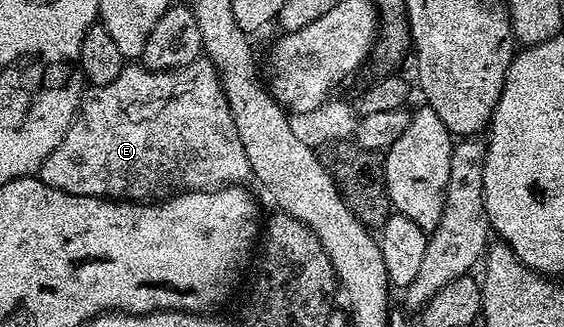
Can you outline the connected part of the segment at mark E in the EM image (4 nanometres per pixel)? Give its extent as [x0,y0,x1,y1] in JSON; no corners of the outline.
[38,56,252,202]

